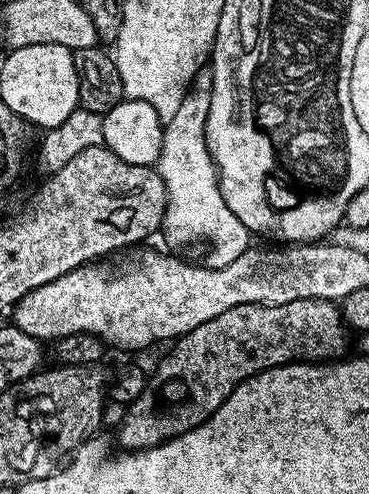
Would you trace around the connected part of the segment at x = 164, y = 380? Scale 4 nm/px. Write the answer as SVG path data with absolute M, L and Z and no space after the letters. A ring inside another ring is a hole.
M300 300L287 302L283 306L266 304L244 304L235 306L203 326L195 326L186 336L176 337L173 349L162 358L148 377L145 393L128 405L125 417L121 420L121 429L117 440L125 450L153 448L166 440L187 434L192 428L198 428L207 418L223 406L238 384L249 376L257 376L269 368L294 362L333 362L346 355L345 347L349 344L350 329L341 317L341 309L332 300Z

